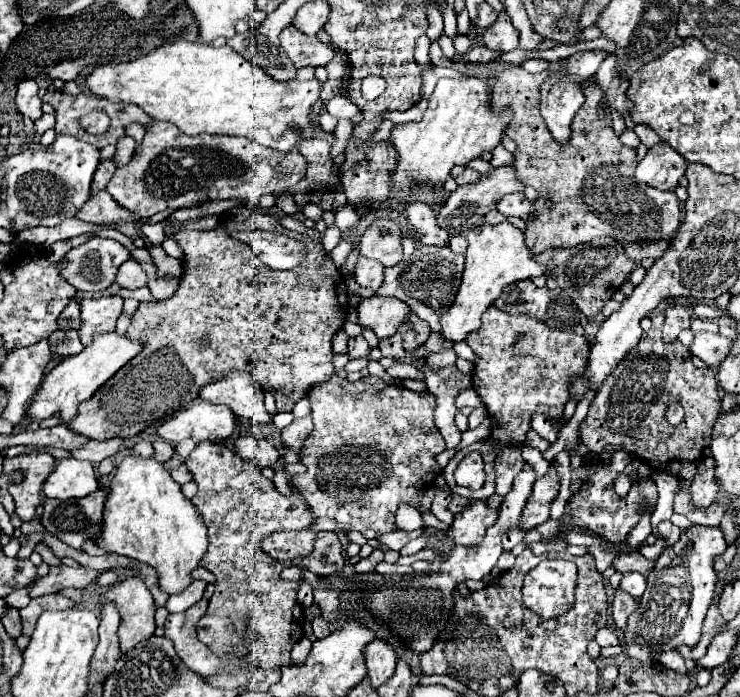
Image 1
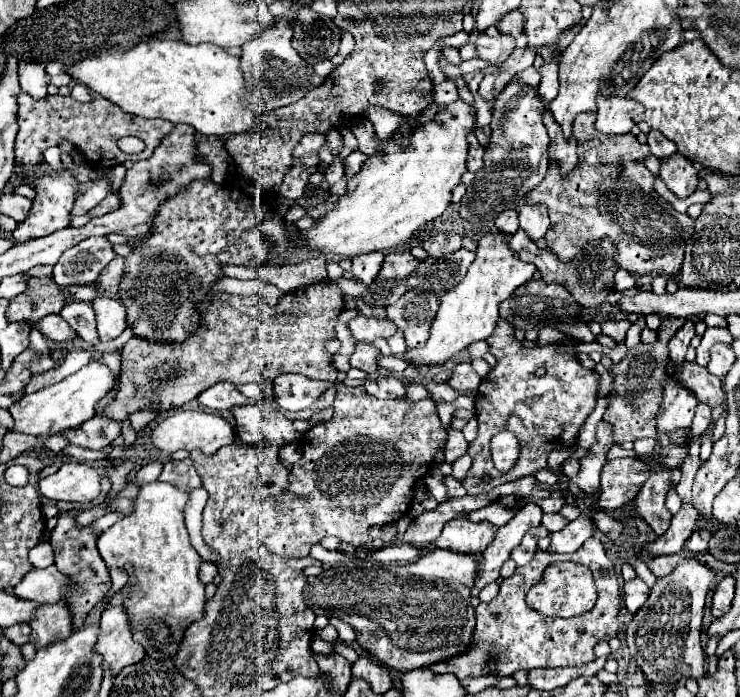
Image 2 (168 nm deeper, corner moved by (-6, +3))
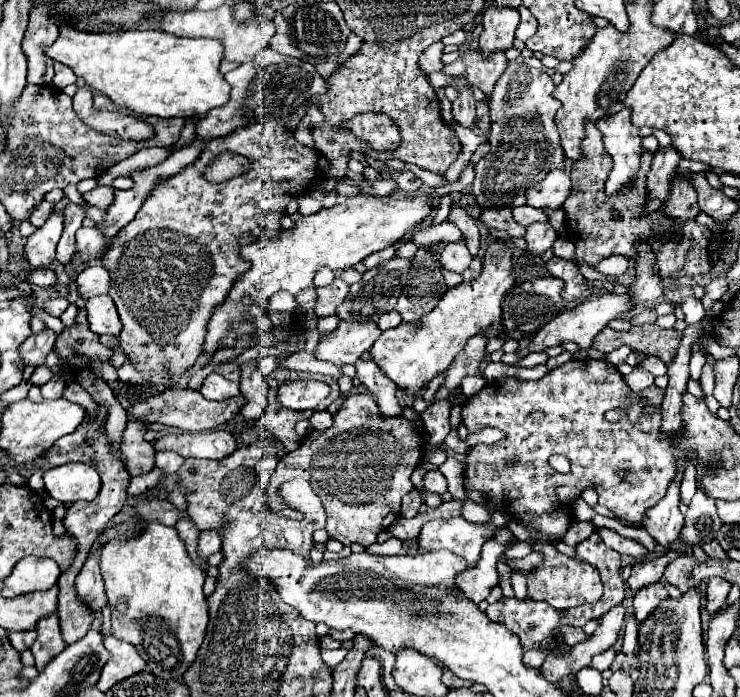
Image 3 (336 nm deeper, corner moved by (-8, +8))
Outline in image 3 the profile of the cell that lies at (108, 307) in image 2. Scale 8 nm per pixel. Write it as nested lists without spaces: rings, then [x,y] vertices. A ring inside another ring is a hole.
[[[94,296],[86,302],[90,330],[94,334],[114,334],[118,336],[122,330],[120,316],[110,296]]]

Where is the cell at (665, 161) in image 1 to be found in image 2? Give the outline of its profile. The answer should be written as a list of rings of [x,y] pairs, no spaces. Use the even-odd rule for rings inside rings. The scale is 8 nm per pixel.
[[[680,153],[670,155],[668,159],[660,159],[658,177],[680,199],[684,199],[684,197],[688,197],[696,191],[698,171],[696,171],[694,163],[688,157],[680,155]]]

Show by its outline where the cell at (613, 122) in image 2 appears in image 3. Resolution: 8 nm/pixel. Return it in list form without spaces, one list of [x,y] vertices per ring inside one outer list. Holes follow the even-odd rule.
[[[628,108],[606,120],[600,120],[596,126],[602,132],[606,152],[614,160],[614,168],[606,180],[606,194],[614,196],[632,186],[632,180],[640,168],[642,136],[632,124]]]

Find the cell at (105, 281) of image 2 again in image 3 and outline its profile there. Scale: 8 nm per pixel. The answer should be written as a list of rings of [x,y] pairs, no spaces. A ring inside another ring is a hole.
[[[90,264],[88,268],[84,268],[76,278],[80,298],[88,300],[92,296],[108,294],[108,288],[110,288],[108,278],[110,278],[108,270],[102,264]]]

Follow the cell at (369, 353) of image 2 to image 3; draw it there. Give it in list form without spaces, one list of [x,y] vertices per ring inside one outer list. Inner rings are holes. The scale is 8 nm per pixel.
[[[358,360],[356,370],[358,370],[358,380],[374,394],[374,400],[378,402],[380,414],[388,416],[388,418],[400,416],[402,408],[396,400],[398,388],[394,386],[394,382],[390,382],[372,360]]]

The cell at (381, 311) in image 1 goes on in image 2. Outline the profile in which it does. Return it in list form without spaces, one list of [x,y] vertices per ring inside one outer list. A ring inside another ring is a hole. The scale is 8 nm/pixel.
[[[356,315],[350,323],[350,333],[356,341],[374,341],[376,337],[390,337],[396,333],[396,325],[388,317],[366,317]]]

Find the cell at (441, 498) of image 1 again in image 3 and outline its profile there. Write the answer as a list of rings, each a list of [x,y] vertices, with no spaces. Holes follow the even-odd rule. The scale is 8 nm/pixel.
[[[430,470],[430,472],[426,472],[422,484],[424,484],[424,490],[426,490],[426,492],[436,492],[436,494],[444,494],[446,488],[448,488],[448,486],[446,486],[446,478],[442,476],[440,470]]]

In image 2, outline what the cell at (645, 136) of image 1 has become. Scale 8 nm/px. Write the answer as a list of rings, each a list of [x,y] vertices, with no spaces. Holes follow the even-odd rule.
[[[652,129],[652,131],[648,133],[648,147],[650,147],[650,153],[656,155],[658,159],[676,153],[676,145],[674,145],[670,139],[666,139],[666,137],[664,137],[660,131],[656,131],[656,129]]]

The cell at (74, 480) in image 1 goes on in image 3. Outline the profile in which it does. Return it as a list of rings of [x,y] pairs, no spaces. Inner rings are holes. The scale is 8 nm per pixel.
[[[62,464],[44,472],[46,492],[64,502],[72,504],[78,500],[94,500],[100,492],[100,476],[88,464]]]

